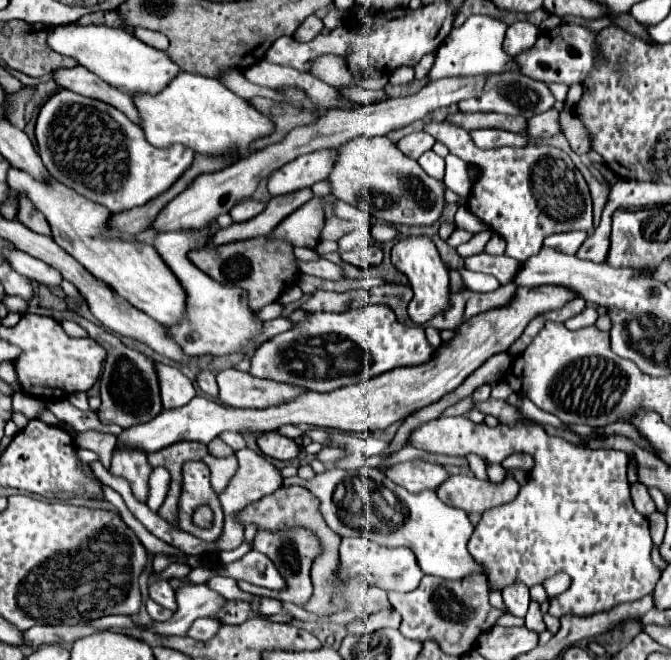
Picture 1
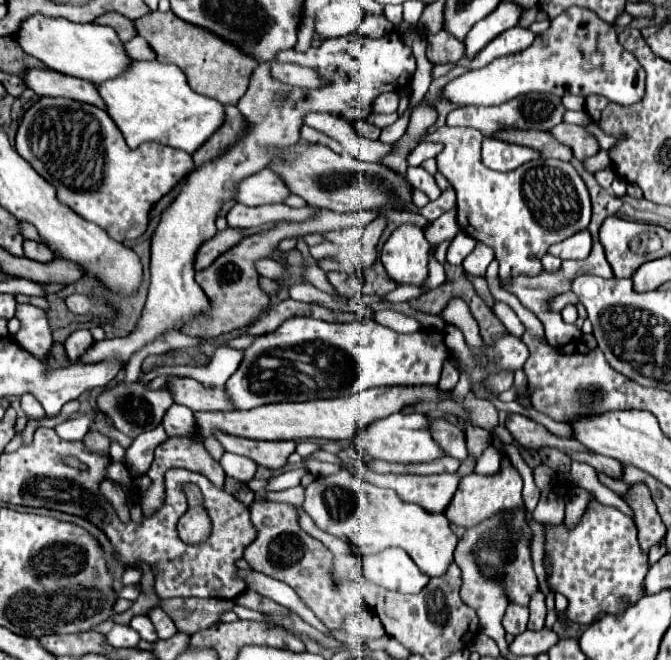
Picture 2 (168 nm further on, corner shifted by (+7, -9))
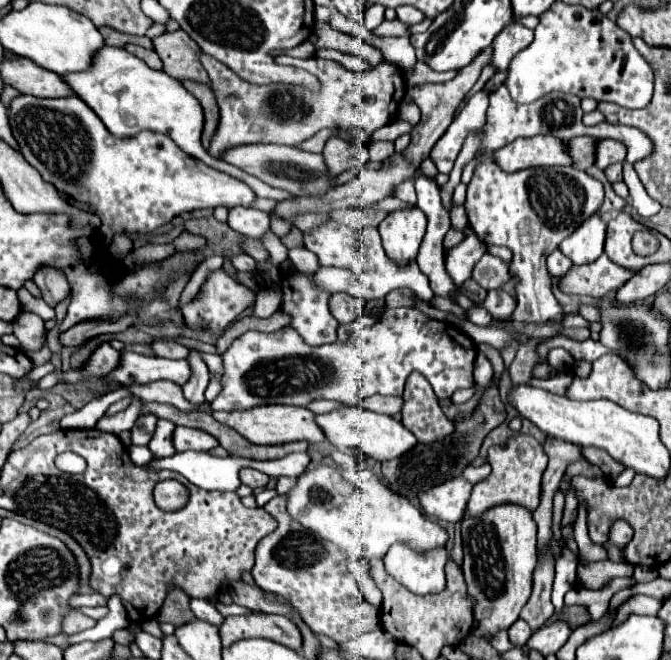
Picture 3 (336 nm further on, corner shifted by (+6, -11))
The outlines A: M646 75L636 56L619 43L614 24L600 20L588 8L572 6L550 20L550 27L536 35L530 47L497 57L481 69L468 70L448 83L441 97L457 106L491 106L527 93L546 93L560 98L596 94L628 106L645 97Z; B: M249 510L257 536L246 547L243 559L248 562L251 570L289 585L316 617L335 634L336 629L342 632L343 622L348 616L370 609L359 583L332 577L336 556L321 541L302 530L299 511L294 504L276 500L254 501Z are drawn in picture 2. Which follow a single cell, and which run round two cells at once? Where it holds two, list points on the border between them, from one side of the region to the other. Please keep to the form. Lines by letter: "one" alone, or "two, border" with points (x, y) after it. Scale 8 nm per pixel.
A: one
B: one

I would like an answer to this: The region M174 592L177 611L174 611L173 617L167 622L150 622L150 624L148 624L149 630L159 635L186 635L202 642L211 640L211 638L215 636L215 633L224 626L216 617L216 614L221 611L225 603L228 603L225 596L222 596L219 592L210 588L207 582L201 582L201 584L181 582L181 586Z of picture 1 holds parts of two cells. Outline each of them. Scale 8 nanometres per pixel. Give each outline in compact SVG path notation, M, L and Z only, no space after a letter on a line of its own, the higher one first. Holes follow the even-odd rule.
M181 582L181 586L174 592L177 611L174 611L173 617L167 622L150 622L150 631L167 636L186 635L195 620L216 617L217 612L228 603L225 596L210 588L207 582Z
M217 617L198 618L193 622L186 636L190 636L190 638L197 641L205 642L211 640L222 626L224 625Z

